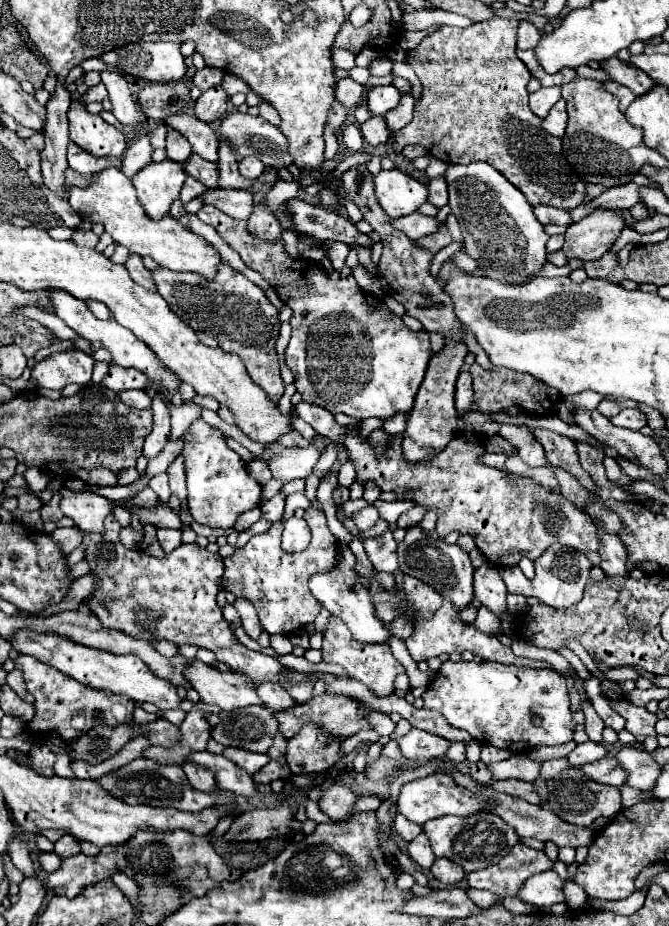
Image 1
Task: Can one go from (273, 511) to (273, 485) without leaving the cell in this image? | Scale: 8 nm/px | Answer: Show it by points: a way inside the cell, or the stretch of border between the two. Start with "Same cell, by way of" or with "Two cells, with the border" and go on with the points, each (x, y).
Two cells, with the border (260, 504), (263, 504), (263, 502), (267, 502), (267, 500), (271, 500), (273, 496), (276, 496), (277, 493), (279, 493)

